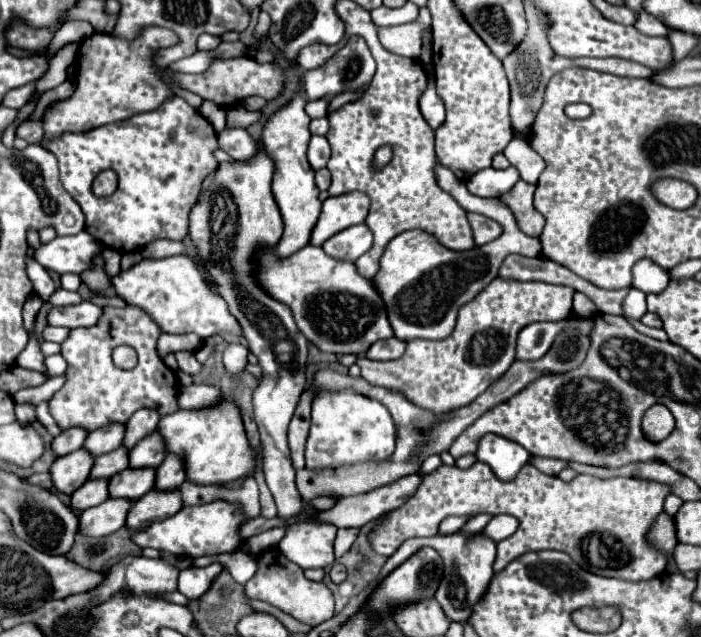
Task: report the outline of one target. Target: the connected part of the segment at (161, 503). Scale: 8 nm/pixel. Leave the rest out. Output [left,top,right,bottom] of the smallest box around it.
[125,490,181,530]

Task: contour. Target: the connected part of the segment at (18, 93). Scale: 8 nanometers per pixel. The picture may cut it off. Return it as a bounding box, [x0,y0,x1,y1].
[1,80,39,108]

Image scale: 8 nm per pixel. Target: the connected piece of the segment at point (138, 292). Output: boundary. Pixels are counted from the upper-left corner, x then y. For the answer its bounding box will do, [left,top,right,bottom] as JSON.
[113,256,243,338]

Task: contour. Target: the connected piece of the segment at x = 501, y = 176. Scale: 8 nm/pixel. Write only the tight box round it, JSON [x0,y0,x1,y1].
[467,166,521,198]

